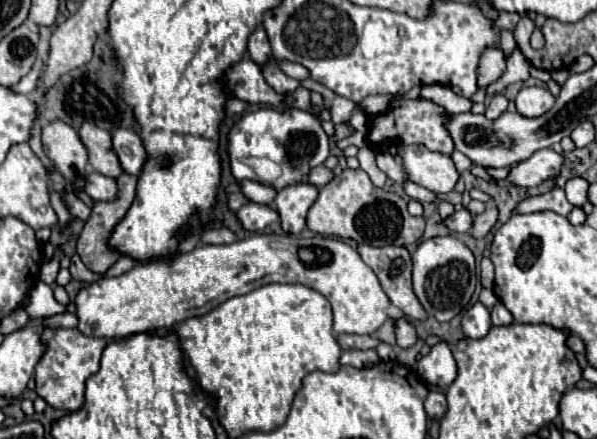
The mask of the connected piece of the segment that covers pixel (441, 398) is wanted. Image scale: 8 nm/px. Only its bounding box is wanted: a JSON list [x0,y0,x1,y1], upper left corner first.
[424,392,448,420]

